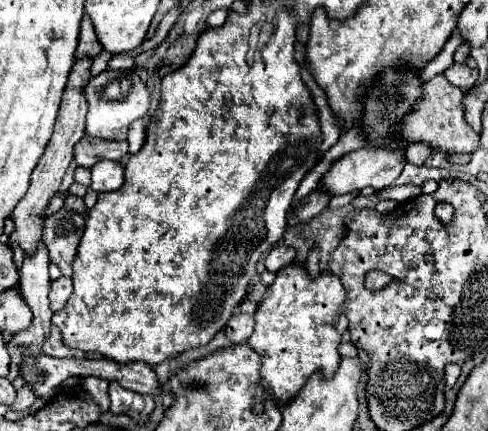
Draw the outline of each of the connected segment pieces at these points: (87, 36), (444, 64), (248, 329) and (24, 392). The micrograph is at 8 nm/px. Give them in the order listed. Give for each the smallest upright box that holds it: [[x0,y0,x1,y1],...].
[[76,15,102,59],[418,31,460,83],[224,313,254,345],[10,387,36,411]]

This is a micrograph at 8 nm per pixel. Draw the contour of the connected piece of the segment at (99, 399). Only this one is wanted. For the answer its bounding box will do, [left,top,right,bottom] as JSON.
[84,377,110,411]

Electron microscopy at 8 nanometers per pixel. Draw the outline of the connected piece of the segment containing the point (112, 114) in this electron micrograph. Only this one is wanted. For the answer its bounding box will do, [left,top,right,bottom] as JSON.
[84,71,150,141]

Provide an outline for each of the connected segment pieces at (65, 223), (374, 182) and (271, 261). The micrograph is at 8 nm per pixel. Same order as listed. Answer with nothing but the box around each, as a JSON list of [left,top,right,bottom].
[[44,209,84,275],[322,147,404,195],[266,245,296,273]]

